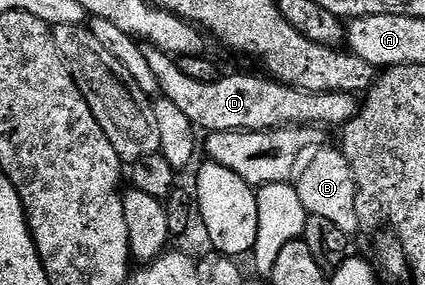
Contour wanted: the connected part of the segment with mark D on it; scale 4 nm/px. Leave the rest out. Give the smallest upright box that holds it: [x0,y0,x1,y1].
[145,46,360,133]

